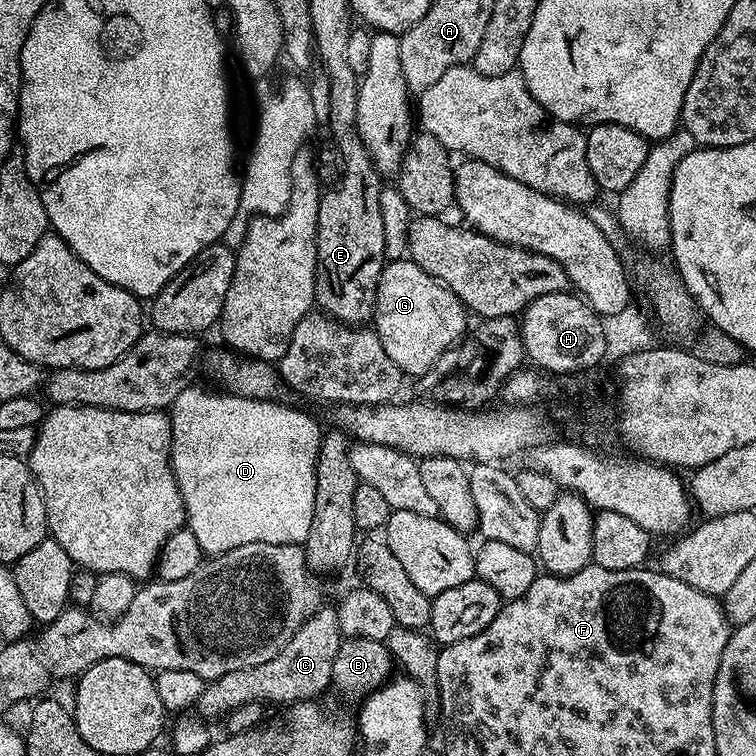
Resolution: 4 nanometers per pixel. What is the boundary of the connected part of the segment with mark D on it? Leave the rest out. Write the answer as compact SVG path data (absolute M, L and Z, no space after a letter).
M189 386L178 394L170 409L172 422L172 469L174 478L178 482L178 490L182 494L184 503L184 519L186 527L194 534L201 553L219 554L229 552L238 546L246 546L246 542L274 542L275 544L303 545L310 534L310 522L314 514L314 490L316 489L316 455L320 449L322 428L316 425L312 416L299 412L296 408L287 408L281 402L271 400L251 400L245 396L219 394L211 396L204 388Z

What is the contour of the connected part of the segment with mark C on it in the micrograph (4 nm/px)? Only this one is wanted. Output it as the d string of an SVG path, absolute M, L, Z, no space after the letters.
M335 607L317 608L316 613L297 630L294 638L282 646L280 653L270 658L270 662L262 662L262 666L250 666L246 670L230 670L230 674L222 674L217 680L207 681L205 690L200 695L199 715L204 718L223 718L238 706L250 702L289 706L296 701L319 697L319 692L324 692L327 688L329 690L332 684L331 670L341 639Z

